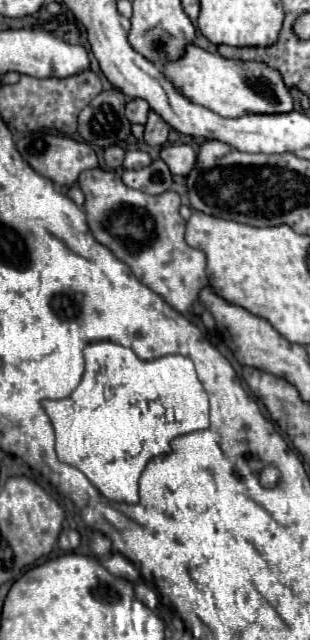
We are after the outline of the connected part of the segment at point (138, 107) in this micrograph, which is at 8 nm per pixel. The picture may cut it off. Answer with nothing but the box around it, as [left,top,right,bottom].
[125,98,149,124]

